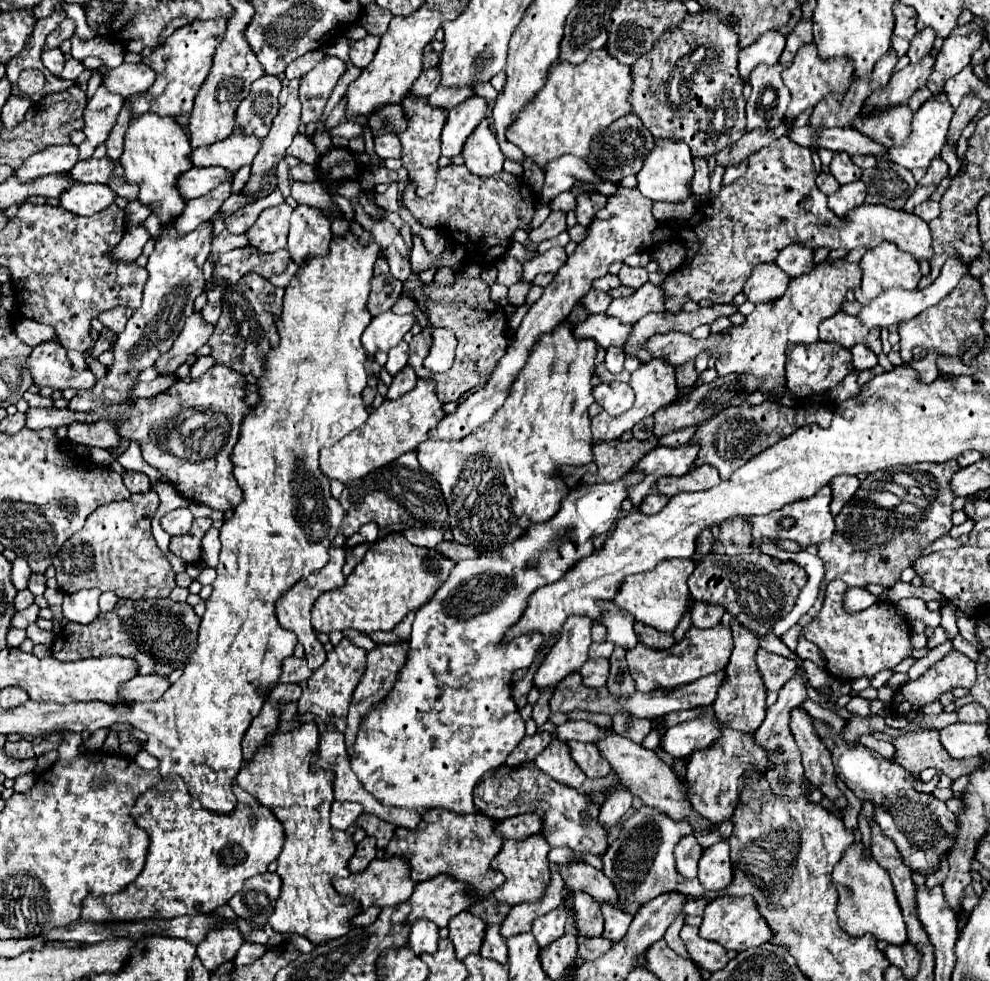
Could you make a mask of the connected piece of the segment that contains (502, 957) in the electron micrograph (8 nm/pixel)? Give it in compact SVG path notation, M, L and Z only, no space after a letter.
M488 926L486 928L486 938L480 948L480 956L488 960L496 960L500 964L506 964L506 940L500 936L500 926Z

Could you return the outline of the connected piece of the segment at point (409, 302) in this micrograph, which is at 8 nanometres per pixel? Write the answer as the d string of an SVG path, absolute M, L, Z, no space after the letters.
M402 294L402 296L398 298L398 302L394 304L392 312L394 312L394 314L410 314L410 312L414 312L416 306L418 306L418 302L416 302L414 298L408 298L406 294Z

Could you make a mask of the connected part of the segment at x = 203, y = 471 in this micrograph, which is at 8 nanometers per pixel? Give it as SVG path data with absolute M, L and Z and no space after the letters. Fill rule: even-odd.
M214 366L188 384L178 380L158 396L140 398L108 408L96 408L92 412L72 412L66 408L28 408L26 428L56 430L60 426L70 426L72 422L96 422L102 418L112 420L118 426L118 434L124 440L136 440L142 448L144 460L154 466L182 496L186 496L188 500L194 498L198 504L226 512L230 508L236 508L242 500L242 488L232 474L234 466L230 462L230 454L234 444L238 442L238 432L244 416L252 414L254 410L244 402L246 386L248 382L242 374L230 370L228 366ZM186 410L198 410L206 416L206 422L198 428L198 434L194 434L194 438L184 438L184 442L188 444L186 456L176 456L170 448L170 432L182 424L182 420L186 418Z

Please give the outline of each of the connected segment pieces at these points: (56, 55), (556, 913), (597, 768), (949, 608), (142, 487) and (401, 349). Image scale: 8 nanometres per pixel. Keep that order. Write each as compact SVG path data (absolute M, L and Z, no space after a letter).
M54 48L54 50L42 52L42 62L44 62L44 66L46 66L52 74L60 74L66 60L64 60L64 54L62 54L58 48Z
M560 908L536 918L532 924L532 934L540 948L562 938L564 932L566 932L566 914Z
M568 742L570 754L574 758L574 762L580 766L580 770L588 776L588 778L596 778L596 776L606 776L610 772L610 764L606 762L606 758L602 758L600 750L594 744L582 744L582 742Z
M944 600L944 604L942 604L942 610L940 610L940 614L942 614L942 626L948 630L948 638L952 640L956 634L958 634L958 626L956 626L956 604L952 602L952 600Z
M126 472L124 474L124 484L132 494L142 494L146 490L152 490L150 478L142 472Z
M402 340L396 348L392 348L390 352L388 352L388 362L386 362L386 370L388 370L388 374L398 374L398 370L402 370L404 366L408 364L408 344Z

